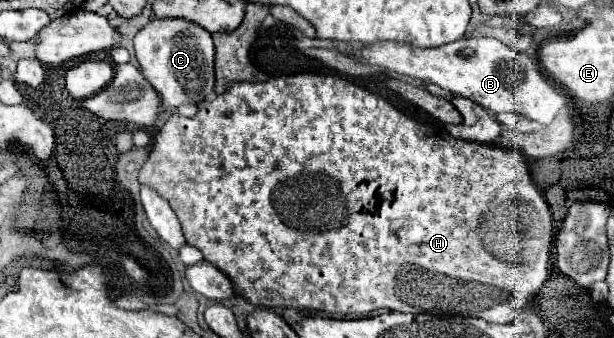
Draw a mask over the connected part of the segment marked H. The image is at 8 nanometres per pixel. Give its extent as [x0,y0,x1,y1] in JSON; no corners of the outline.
[140,74,552,322]

